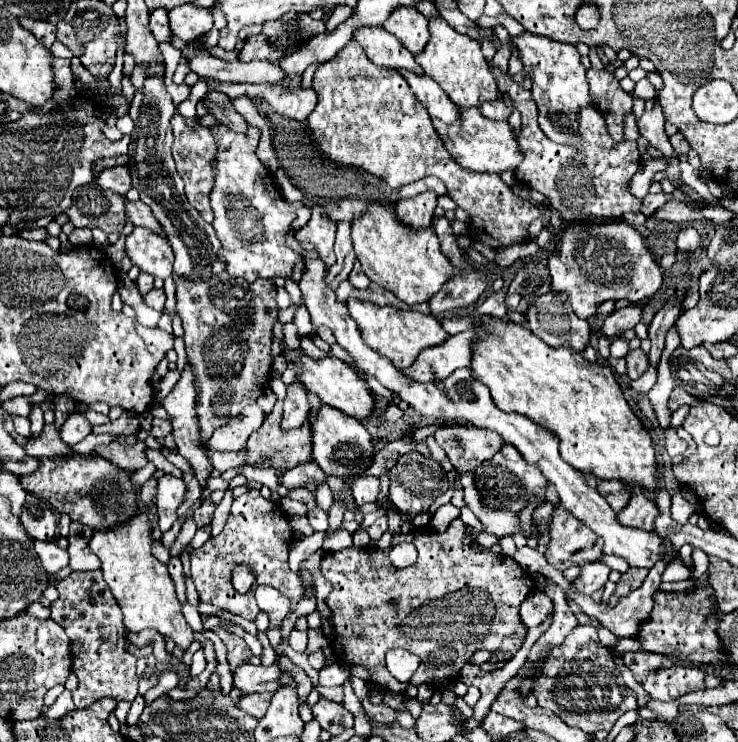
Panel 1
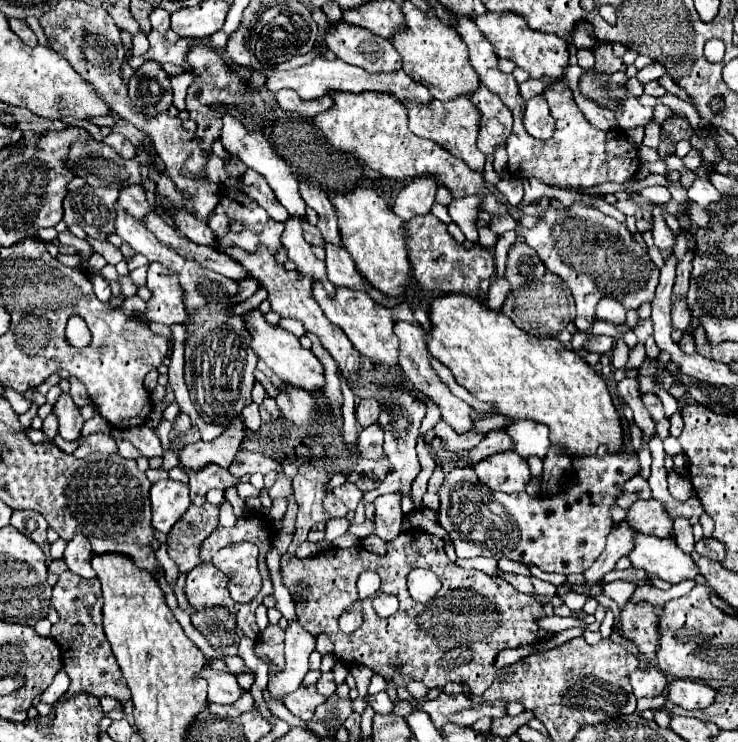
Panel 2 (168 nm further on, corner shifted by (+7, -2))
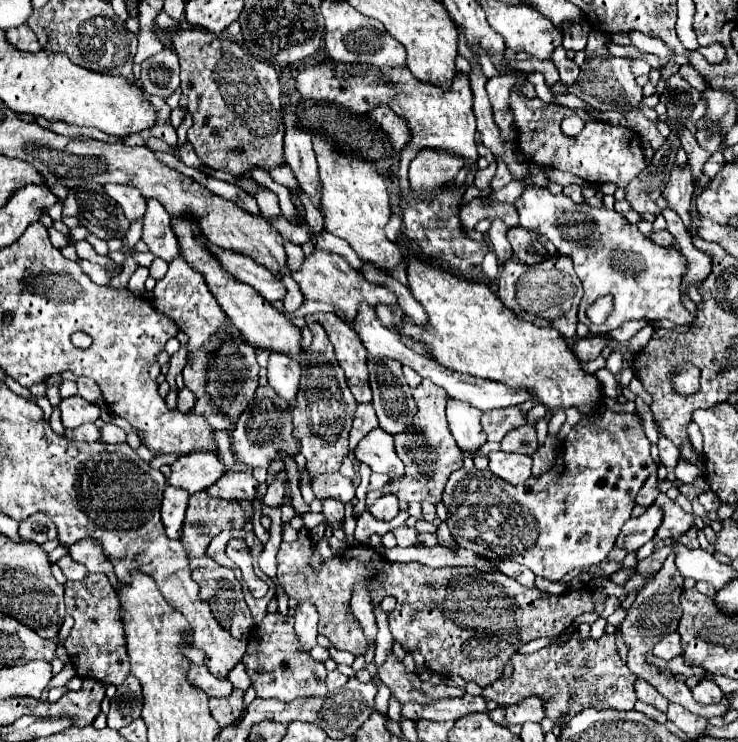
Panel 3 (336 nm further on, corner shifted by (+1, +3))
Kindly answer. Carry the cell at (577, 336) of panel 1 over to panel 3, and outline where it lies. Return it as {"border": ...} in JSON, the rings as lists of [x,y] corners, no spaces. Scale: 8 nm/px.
{"border":[[[511,255],[499,275],[499,299],[519,319],[539,327],[541,325],[553,327],[567,339],[575,337],[577,309],[579,309],[581,297],[583,297],[583,287],[579,277],[573,271],[571,257],[567,255],[555,255],[551,259],[545,259],[539,265],[527,265],[519,261],[515,255]]]}

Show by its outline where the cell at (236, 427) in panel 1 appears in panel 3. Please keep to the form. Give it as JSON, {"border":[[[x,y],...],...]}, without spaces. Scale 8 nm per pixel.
{"border":[[[191,453],[179,457],[171,465],[169,483],[177,489],[185,489],[189,495],[199,493],[207,487],[211,487],[225,471],[225,465],[221,459],[215,459],[215,455],[203,455],[203,453]]]}

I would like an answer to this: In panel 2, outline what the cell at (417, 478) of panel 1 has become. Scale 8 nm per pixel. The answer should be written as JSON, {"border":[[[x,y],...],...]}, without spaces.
{"border":[[[393,492],[393,494],[383,494],[375,500],[375,534],[383,538],[385,542],[395,539],[401,532],[401,498],[403,492]]]}

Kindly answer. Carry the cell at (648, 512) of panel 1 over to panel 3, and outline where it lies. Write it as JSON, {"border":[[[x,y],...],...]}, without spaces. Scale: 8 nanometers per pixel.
{"border":[[[660,492],[655,501],[655,505],[663,507],[663,523],[657,531],[659,539],[667,539],[667,537],[681,537],[683,533],[687,533],[693,525],[695,525],[695,515],[693,513],[685,513],[675,501],[671,501],[666,493]]]}

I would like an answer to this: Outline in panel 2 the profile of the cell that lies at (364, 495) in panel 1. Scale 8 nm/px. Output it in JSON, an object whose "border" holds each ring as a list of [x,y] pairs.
{"border":[[[345,482],[343,486],[335,488],[333,492],[343,500],[343,504],[345,504],[349,510],[355,510],[357,504],[361,502],[361,498],[363,498],[363,492],[361,492],[355,484],[351,484],[351,482]]]}

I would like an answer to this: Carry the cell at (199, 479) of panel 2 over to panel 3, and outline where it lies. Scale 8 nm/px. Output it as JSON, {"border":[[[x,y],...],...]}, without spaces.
{"border":[[[227,471],[221,475],[221,479],[217,479],[217,483],[207,489],[211,491],[211,495],[219,495],[223,499],[233,499],[233,501],[247,501],[251,503],[257,495],[257,487],[259,481],[253,479],[253,475],[249,473],[233,473]]]}

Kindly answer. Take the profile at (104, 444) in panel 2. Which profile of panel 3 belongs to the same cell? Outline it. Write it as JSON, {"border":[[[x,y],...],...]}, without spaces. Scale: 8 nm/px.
{"border":[[[87,423],[69,431],[65,429],[65,437],[73,441],[99,441],[99,427],[95,427],[93,423]]]}

